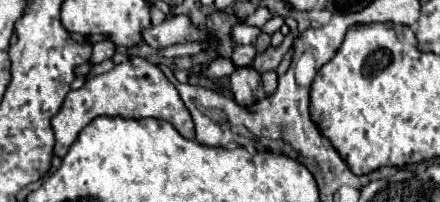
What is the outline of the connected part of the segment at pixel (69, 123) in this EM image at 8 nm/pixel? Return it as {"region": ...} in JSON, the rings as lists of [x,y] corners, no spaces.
{"region":[[[130,56],[126,62],[116,64],[112,70],[90,76],[82,88],[70,90],[60,112],[52,118],[52,130],[56,136],[56,156],[66,156],[70,150],[70,144],[78,138],[82,128],[90,124],[98,116],[110,116],[110,118],[158,118],[170,122],[184,138],[194,138],[194,124],[190,118],[190,112],[182,104],[178,90],[166,80],[162,70],[140,56]]]}

